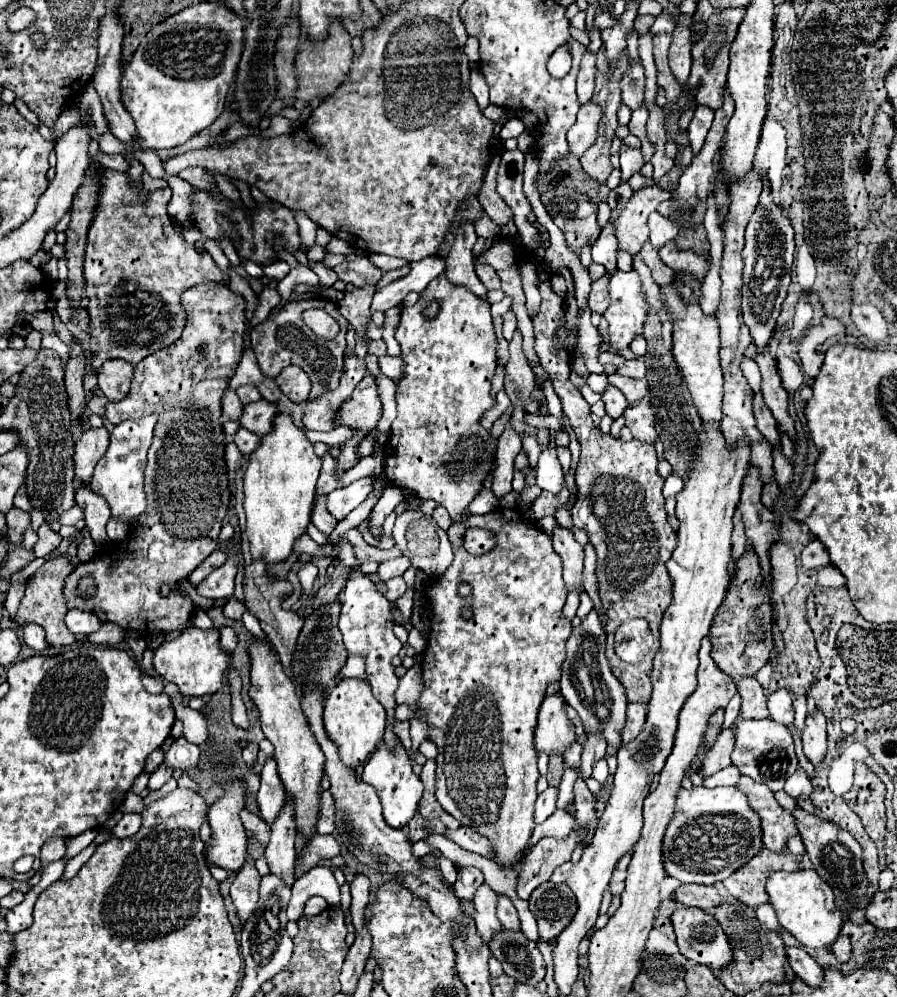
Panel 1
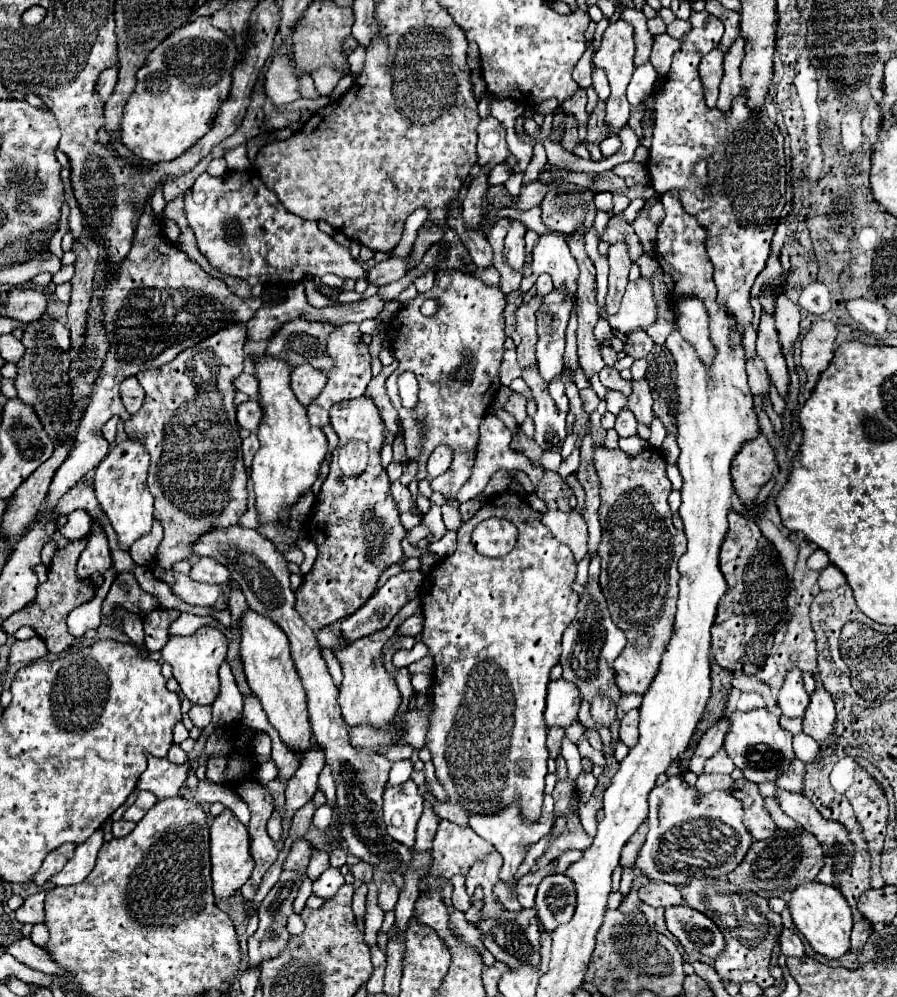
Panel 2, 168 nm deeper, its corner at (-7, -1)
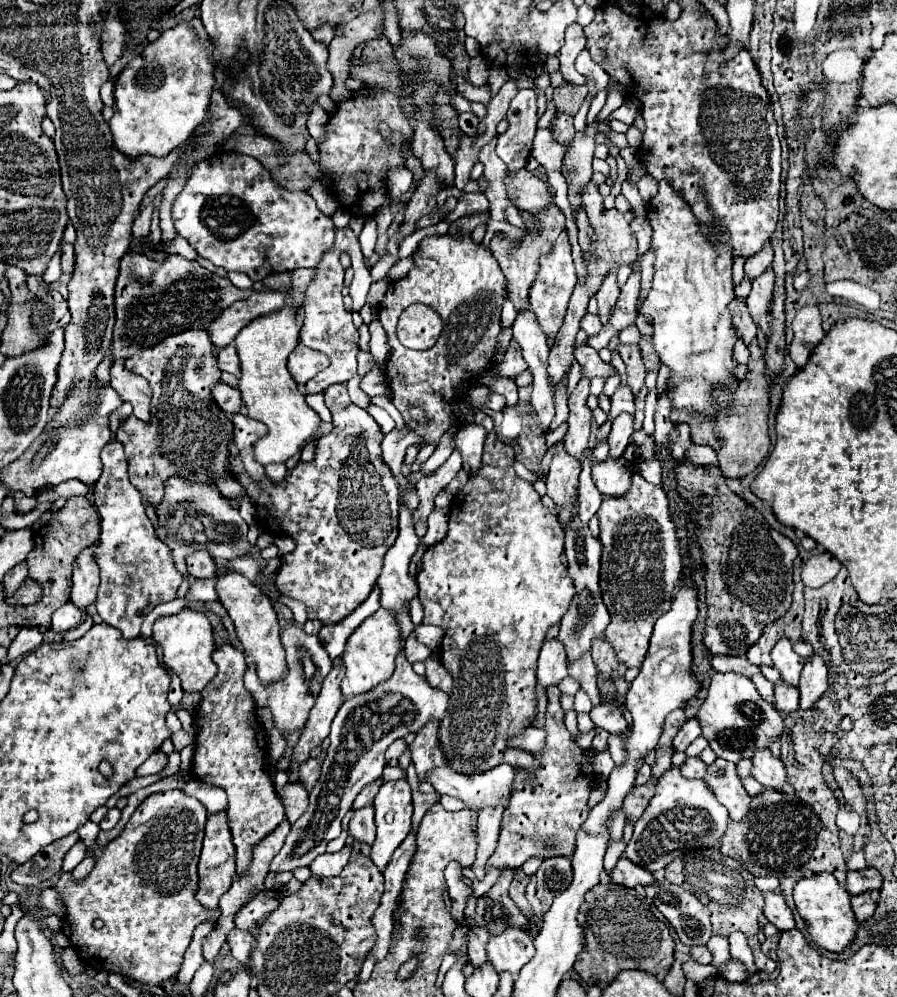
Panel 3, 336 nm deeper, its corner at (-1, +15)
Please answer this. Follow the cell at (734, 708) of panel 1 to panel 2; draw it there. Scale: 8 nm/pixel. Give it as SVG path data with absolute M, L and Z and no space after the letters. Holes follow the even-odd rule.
M723 718L723 720L719 720L715 726L711 726L705 732L705 736L699 740L699 744L695 748L695 754L693 754L691 762L689 762L689 770L691 772L695 772L695 774L701 774L703 772L705 760L709 760L717 750L723 748L727 730L729 730L729 720Z

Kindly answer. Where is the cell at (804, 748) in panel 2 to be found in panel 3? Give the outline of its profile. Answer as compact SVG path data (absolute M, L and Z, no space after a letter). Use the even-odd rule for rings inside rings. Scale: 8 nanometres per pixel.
M781 678L775 682L775 708L783 714L791 714L799 708L799 690Z

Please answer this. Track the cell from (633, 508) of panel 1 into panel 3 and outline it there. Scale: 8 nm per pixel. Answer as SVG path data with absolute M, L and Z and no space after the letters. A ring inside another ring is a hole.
M633 474L631 490L621 498L603 498L597 512L603 542L601 590L611 614L605 638L613 644L619 662L627 668L641 666L649 648L655 620L671 608L671 596L681 576L681 554L675 524L669 518L669 502L661 486Z

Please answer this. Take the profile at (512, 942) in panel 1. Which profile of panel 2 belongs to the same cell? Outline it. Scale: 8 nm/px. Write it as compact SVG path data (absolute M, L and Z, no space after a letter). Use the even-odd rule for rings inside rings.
M527 908L523 912L509 912L505 910L497 920L487 920L479 922L479 928L483 932L483 944L487 950L503 964L507 964L511 970L517 970L521 966L539 966L541 956L539 956L539 928L535 922L535 908Z

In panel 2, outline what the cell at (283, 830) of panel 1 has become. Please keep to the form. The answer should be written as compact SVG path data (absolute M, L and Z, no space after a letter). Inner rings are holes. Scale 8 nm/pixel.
M315 744L311 752L307 752L295 772L295 776L289 780L285 790L285 816L293 818L293 814L305 806L313 794L317 792L317 776L323 770L325 760L321 748Z

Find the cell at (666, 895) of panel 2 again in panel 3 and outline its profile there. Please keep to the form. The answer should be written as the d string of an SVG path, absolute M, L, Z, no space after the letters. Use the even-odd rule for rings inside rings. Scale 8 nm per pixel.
M627 858L617 860L615 868L609 872L609 880L627 888L649 886L655 882L651 872L645 872L645 868L637 868L637 864L631 864Z

